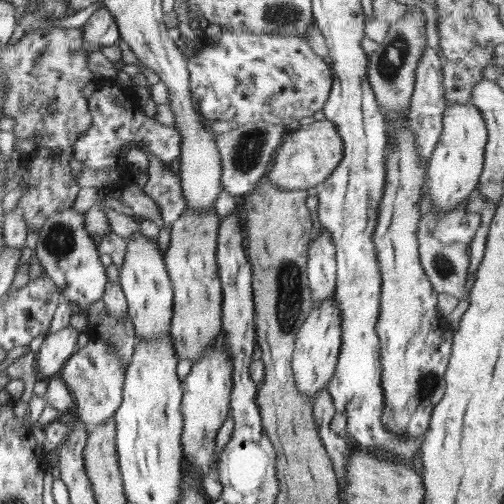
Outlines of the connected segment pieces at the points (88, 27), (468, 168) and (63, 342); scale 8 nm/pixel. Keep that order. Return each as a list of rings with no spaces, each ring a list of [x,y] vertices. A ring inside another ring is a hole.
[[[100,7],[81,28],[82,46],[87,52],[119,44],[120,36],[116,22],[107,9]]]
[[[448,104],[443,114],[442,136],[429,159],[428,192],[438,212],[452,212],[467,202],[472,190],[479,184],[484,167],[487,128],[482,112],[472,104]]]
[[[70,325],[58,332],[45,334],[38,360],[35,362],[40,379],[48,381],[60,376],[64,364],[78,349],[79,334],[80,332]]]

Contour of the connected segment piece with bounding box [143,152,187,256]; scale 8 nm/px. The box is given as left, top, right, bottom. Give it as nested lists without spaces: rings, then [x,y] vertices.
[[[150,152],[145,153],[149,160],[149,178],[143,190],[156,202],[165,222],[158,238],[161,254],[165,256],[170,242],[170,227],[186,210],[187,200],[182,194],[180,175],[162,166],[162,163]]]

